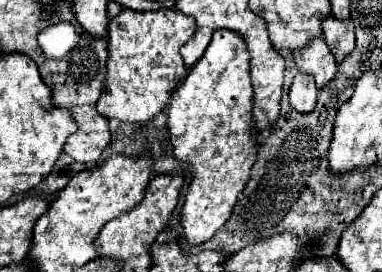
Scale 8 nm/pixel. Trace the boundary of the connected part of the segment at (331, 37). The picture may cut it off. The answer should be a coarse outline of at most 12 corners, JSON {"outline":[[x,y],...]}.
{"outline":[[328,17],[324,41],[344,61],[356,47],[352,21]]}

